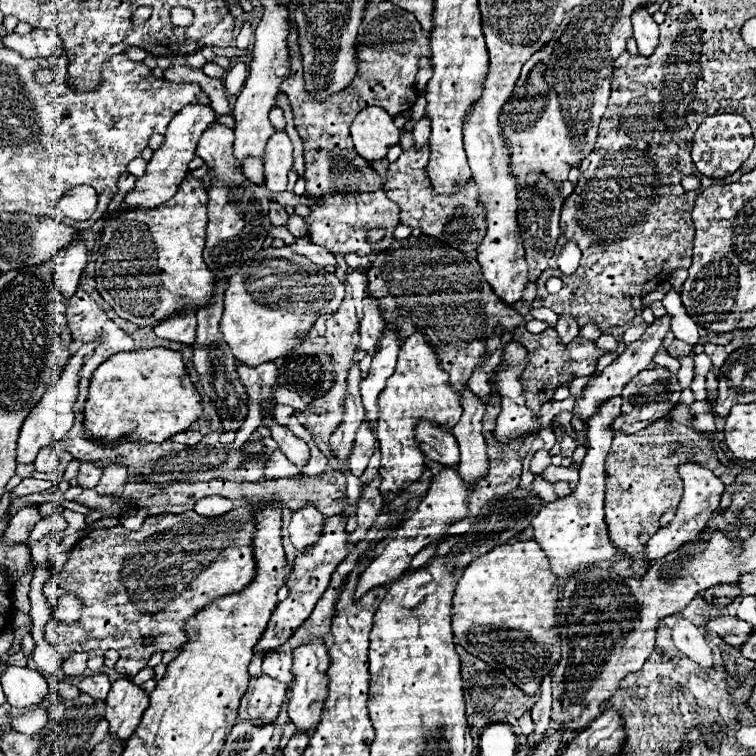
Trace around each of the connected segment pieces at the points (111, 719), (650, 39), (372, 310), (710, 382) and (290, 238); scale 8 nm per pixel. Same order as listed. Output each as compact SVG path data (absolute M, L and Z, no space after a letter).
M122 677L114 681L106 699L104 715L110 725L110 735L118 741L126 741L136 731L146 707L148 693L144 693L132 679Z
M638 9L632 15L632 25L634 25L634 39L638 43L638 53L644 57L650 57L658 45L656 21L648 15L646 9Z
M364 297L364 319L360 323L360 347L362 347L362 351L366 351L368 355L376 353L384 327L386 327L384 319L380 317L380 313L376 313L376 301L368 301L368 297Z
M712 369L706 373L706 393L708 393L706 401L716 401L718 399L718 377Z
M271 225L270 229L268 230L268 235L273 238L282 239L286 245L290 245L295 242L295 237L288 231L285 226Z

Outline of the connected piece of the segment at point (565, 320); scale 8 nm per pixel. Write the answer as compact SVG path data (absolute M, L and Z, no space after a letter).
M560 315L558 323L556 323L556 331L558 331L560 339L568 343L578 335L580 327L578 327L578 323L576 323L576 319L572 315Z

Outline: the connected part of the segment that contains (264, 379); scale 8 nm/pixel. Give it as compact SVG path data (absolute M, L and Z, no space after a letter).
M264 363L258 367L240 365L238 373L240 373L240 379L244 381L244 387L250 397L250 405L248 405L250 411L248 411L248 417L246 417L242 429L236 433L236 439L232 441L230 449L240 449L244 445L244 441L248 441L250 435L260 427L260 421L264 417L262 403L264 401L276 403L272 389L278 387L278 369L274 363Z

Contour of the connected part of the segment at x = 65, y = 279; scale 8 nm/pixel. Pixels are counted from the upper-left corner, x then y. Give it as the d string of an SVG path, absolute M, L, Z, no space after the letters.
M82 239L72 241L72 245L68 245L68 249L62 249L56 255L56 259L52 259L53 274L58 283L58 291L64 297L64 301L68 301L76 293L86 259L88 259L88 251L86 251L86 245Z

